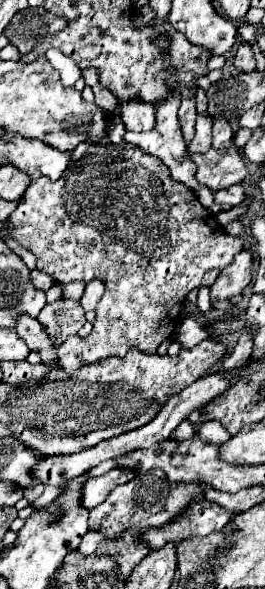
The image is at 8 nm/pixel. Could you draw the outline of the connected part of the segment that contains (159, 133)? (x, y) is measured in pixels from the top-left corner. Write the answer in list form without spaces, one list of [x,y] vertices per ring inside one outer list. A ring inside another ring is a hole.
[[[174,93],[174,97],[170,101],[164,101],[162,105],[156,105],[156,127],[150,131],[150,133],[126,133],[124,135],[124,141],[132,143],[132,145],[138,145],[142,147],[146,153],[158,157],[160,161],[164,161],[164,165],[170,169],[172,173],[172,179],[178,181],[178,183],[184,183],[190,191],[196,193],[198,201],[210,209],[212,203],[214,203],[214,195],[210,189],[206,189],[206,185],[198,183],[196,177],[194,177],[194,171],[196,171],[196,165],[194,161],[188,157],[188,151],[186,151],[186,143],[182,139],[182,131],[180,131],[180,123],[178,123],[178,93]]]

